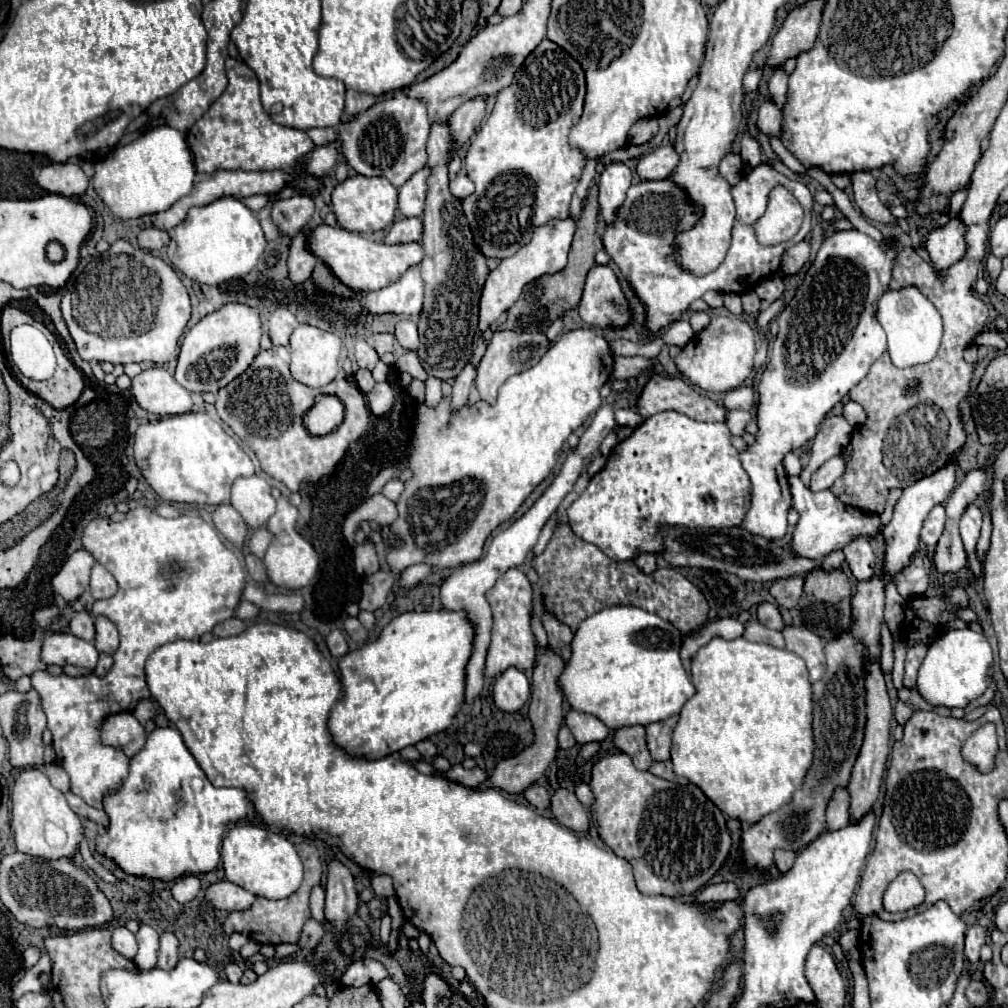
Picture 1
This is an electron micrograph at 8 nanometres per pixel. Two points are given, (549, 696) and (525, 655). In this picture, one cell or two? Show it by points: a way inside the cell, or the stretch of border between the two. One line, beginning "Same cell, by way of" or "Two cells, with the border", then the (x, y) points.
Two cells, with the border (530, 673), (533, 671), (534, 665), (536, 665), (537, 651), (539, 648)

